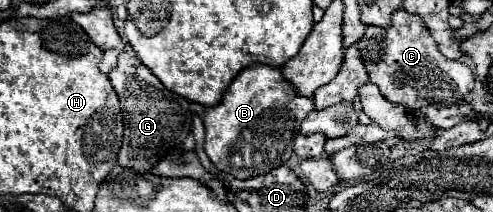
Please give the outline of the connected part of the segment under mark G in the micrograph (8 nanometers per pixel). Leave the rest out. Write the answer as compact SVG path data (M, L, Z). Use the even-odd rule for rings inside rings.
M126 50L126 54L120 54L118 66L108 74L122 110L124 120L124 138L118 152L116 164L122 168L132 168L136 172L150 172L160 158L166 154L166 150L180 146L186 136L192 130L192 102L166 90L162 82L138 62L134 50Z

